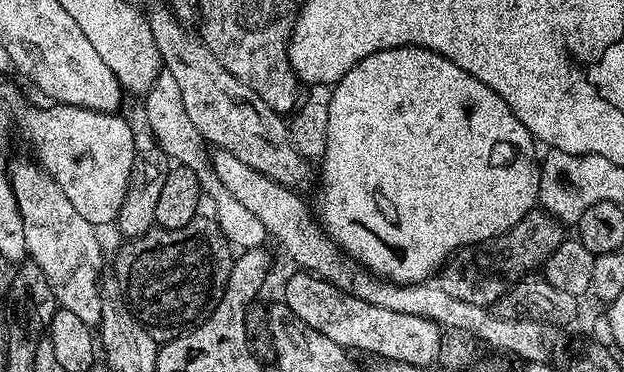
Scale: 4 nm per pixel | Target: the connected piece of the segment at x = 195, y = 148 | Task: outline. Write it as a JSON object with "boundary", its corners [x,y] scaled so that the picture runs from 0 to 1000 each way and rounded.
{"boundary":[[[260,185],[239,245],[234,250],[232,312],[236,328],[250,371],[250,390],[279,438],[292,449],[303,452],[316,468],[321,508],[332,524],[338,527],[341,543],[341,586],[349,597],[351,616],[362,637],[367,656],[383,667],[415,667],[428,645],[428,621],[418,597],[391,551],[373,532],[353,481],[348,478],[346,462],[338,446],[337,411],[330,379],[316,352],[309,328],[303,320],[303,306],[296,298],[296,280],[292,272],[290,242],[285,239],[285,223],[277,199],[268,185]]]}

